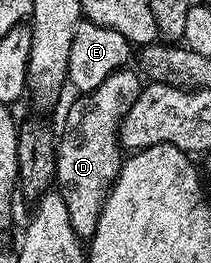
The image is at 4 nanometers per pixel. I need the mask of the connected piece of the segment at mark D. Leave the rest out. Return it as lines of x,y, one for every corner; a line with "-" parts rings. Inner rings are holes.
135,70
115,71
106,77
106,81
102,81
102,85
98,85
98,89
77,94
77,99
69,105
64,115
64,132
59,132
56,144
54,187
60,192
62,201
66,201
70,225
74,225
74,233
78,236
92,236
98,225
108,191
120,172
120,124
134,101
138,101
141,86
141,76

